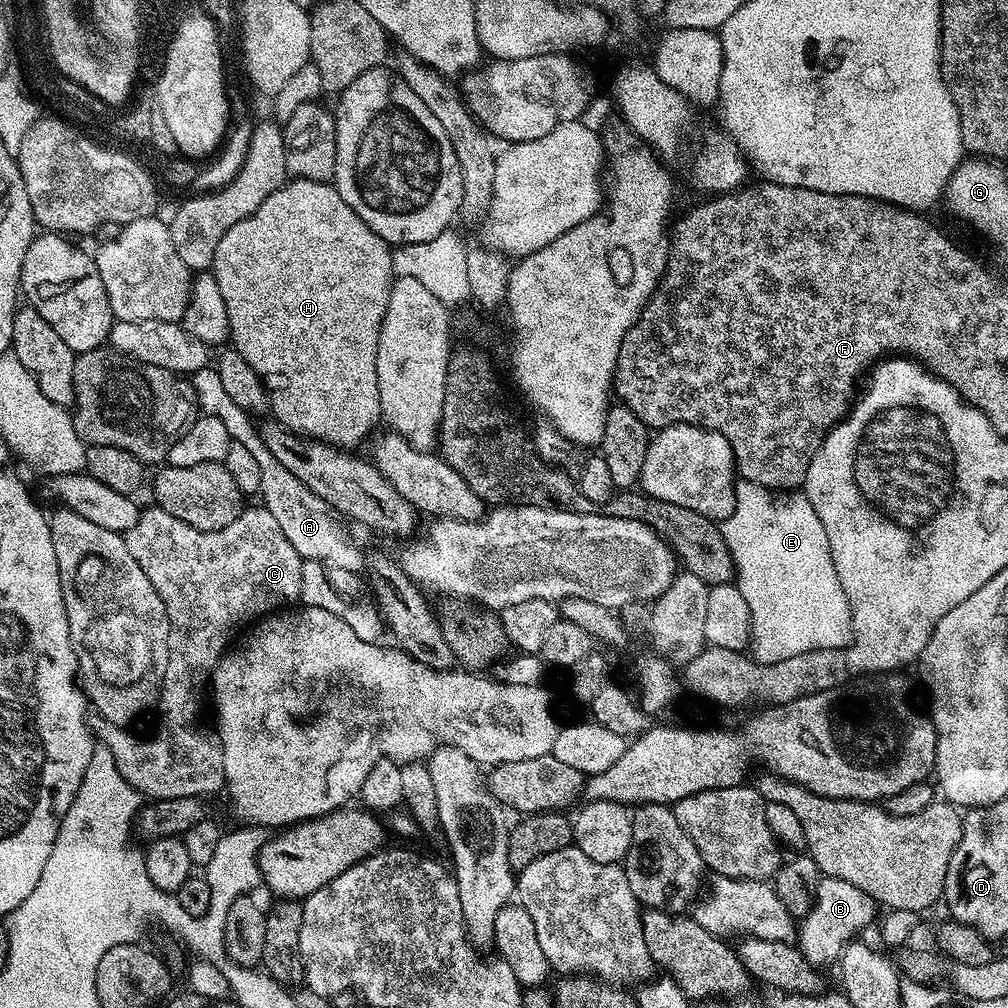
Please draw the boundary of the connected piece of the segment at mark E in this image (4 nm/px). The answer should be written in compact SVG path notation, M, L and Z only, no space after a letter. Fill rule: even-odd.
M740 480L736 486L735 510L721 523L721 532L730 547L731 556L735 560L736 585L742 590L742 598L746 598L752 615L752 642L750 652L758 661L775 661L791 658L804 651L818 650L828 647L846 647L852 643L852 611L848 605L846 594L842 590L842 582L838 582L838 570L834 566L834 558L830 554L830 542L826 542L826 530L822 530L822 522L818 522L818 514L814 514L814 506L802 494L776 494L766 487L759 486L749 480Z

